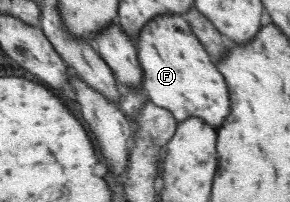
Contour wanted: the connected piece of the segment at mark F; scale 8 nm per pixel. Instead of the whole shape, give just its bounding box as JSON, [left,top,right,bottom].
[137,16,229,130]

